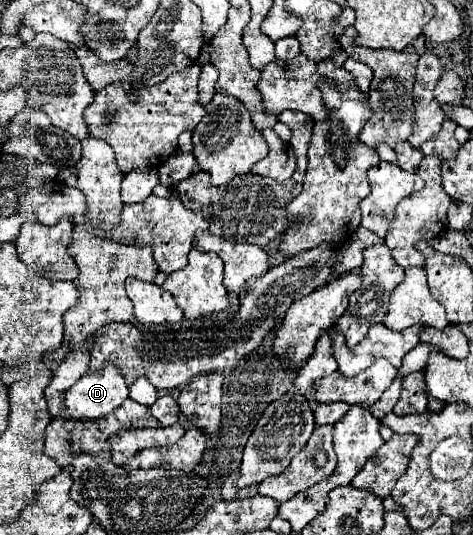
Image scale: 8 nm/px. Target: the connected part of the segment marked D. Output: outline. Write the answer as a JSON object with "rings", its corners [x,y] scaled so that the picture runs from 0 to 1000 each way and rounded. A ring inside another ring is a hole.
{"rings":[[[226,680],[218,692],[188,692],[150,729],[133,733],[133,781],[218,781],[252,763],[268,740],[273,721],[260,699],[252,699],[252,688]]]}

